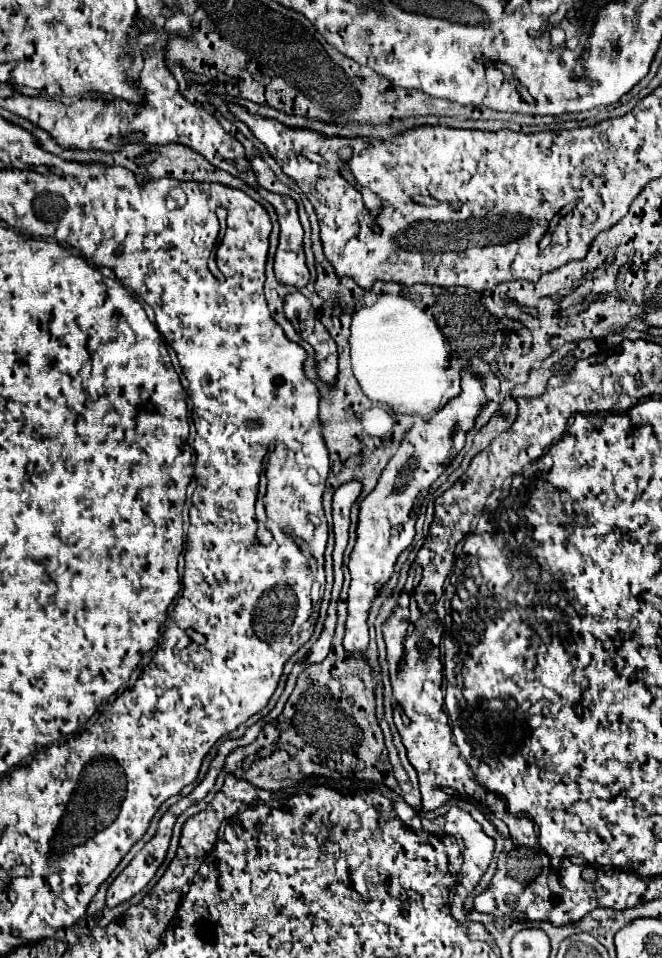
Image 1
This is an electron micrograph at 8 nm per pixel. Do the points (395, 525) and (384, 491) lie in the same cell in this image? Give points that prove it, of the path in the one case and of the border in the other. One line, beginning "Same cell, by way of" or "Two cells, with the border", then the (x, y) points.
Same cell, by way of (392, 515), (381, 501)

